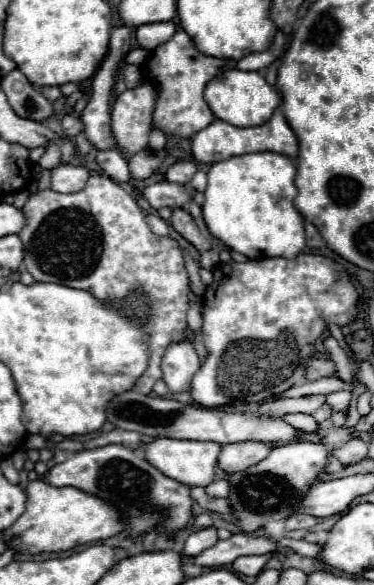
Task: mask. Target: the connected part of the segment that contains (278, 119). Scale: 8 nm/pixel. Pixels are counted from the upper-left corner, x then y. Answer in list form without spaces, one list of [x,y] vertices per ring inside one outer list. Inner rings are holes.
[[[277,108],[271,120],[267,120],[265,124],[255,126],[255,128],[237,128],[223,120],[213,120],[207,128],[203,128],[201,132],[197,132],[191,138],[191,150],[193,150],[193,156],[197,162],[213,164],[213,162],[227,160],[231,156],[241,156],[241,154],[249,154],[249,152],[265,152],[265,150],[271,150],[271,152],[277,152],[277,154],[283,154],[283,156],[289,156],[291,160],[295,160],[299,146],[297,146],[297,138],[293,134],[293,130],[289,128],[287,120],[283,118],[281,110]]]

